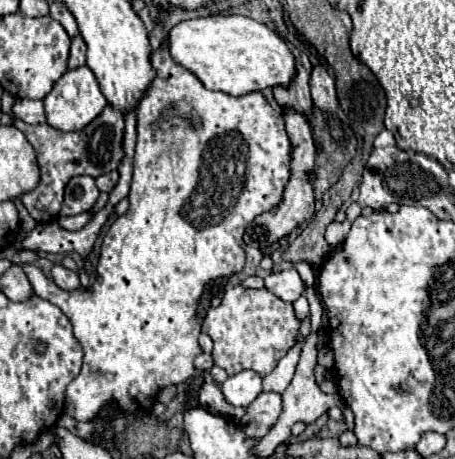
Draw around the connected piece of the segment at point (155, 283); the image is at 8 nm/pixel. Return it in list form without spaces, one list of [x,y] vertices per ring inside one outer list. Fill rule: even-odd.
[[[161,45],[161,49],[151,57],[151,65],[153,65],[157,75],[151,81],[149,89],[145,91],[145,95],[141,97],[139,107],[137,107],[137,147],[135,147],[135,163],[133,163],[135,165],[133,167],[133,181],[131,181],[131,191],[129,191],[129,209],[127,209],[125,215],[121,215],[109,227],[109,231],[107,231],[107,235],[103,239],[101,257],[99,257],[99,265],[97,265],[97,283],[93,285],[93,293],[89,295],[89,291],[83,289],[83,287],[77,289],[77,291],[67,293],[61,287],[57,287],[49,277],[45,277],[39,267],[29,265],[29,263],[21,265],[27,279],[31,281],[33,289],[35,289],[35,295],[39,295],[41,299],[51,301],[53,305],[57,305],[69,317],[69,321],[73,325],[73,335],[77,337],[77,341],[83,347],[85,357],[83,357],[81,373],[67,385],[67,395],[65,395],[65,413],[69,417],[73,417],[75,421],[93,419],[99,413],[101,405],[105,405],[109,401],[115,401],[125,413],[147,415],[147,413],[151,413],[155,395],[157,395],[157,391],[161,387],[183,383],[195,373],[193,359],[201,353],[199,343],[197,343],[197,337],[201,333],[201,317],[197,317],[197,305],[199,305],[199,299],[203,295],[203,289],[205,289],[205,285],[209,281],[219,279],[219,277],[229,277],[229,275],[243,269],[245,253],[241,249],[241,243],[243,243],[245,227],[257,215],[261,215],[265,211],[271,211],[273,207],[277,207],[283,201],[283,191],[285,191],[285,185],[287,185],[289,175],[291,175],[293,147],[291,147],[291,141],[289,141],[287,131],[285,131],[283,113],[275,111],[259,91],[253,91],[253,93],[247,93],[247,95],[241,95],[241,97],[229,97],[223,91],[209,91],[209,89],[203,87],[203,83],[191,71],[187,71],[181,65],[175,65],[175,61],[171,61],[171,55],[167,53],[165,45]],[[171,107],[179,111],[175,115],[173,123],[169,123],[169,109]]]

